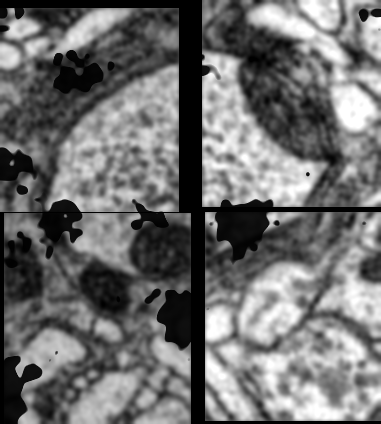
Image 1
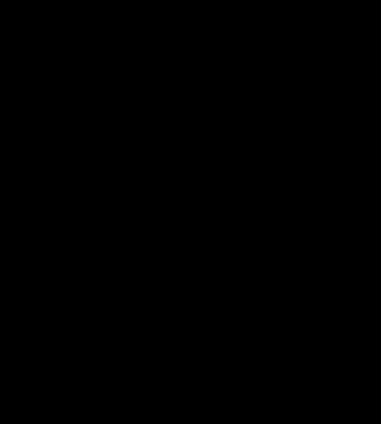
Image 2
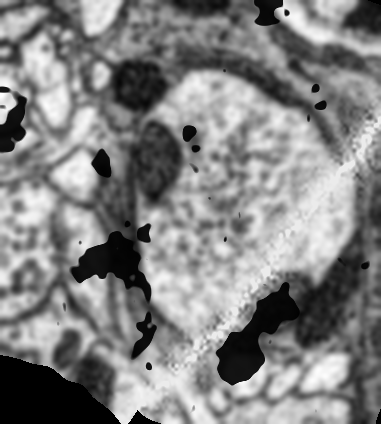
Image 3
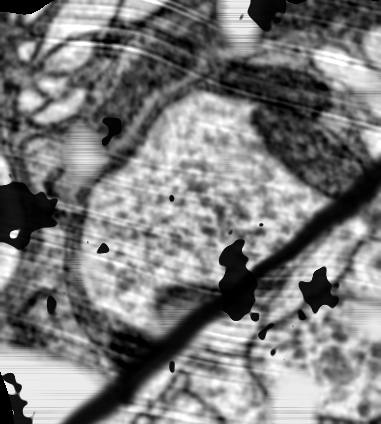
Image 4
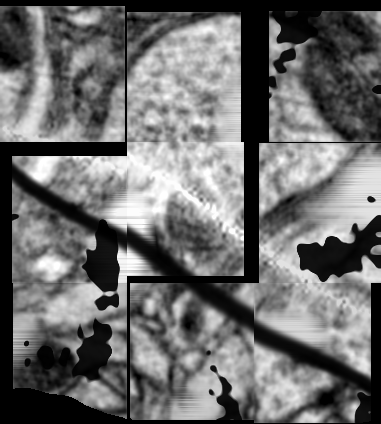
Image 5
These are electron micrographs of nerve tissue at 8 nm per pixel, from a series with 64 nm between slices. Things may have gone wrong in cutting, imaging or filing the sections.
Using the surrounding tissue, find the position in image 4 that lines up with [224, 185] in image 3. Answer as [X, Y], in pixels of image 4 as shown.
[177, 233]

